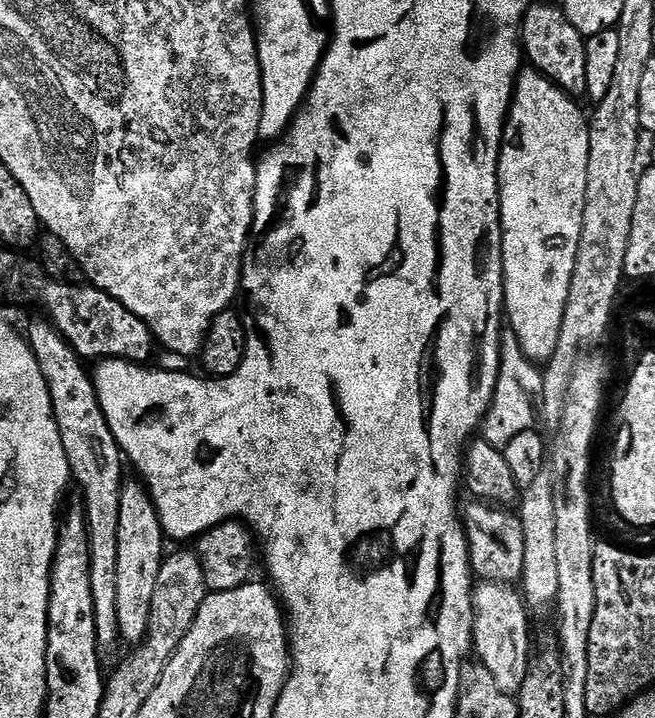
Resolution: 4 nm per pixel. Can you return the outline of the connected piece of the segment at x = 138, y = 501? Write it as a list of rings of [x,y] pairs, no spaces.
[[[125,479],[118,510],[118,630],[121,641],[135,646],[146,638],[150,626],[150,608],[158,583],[158,570],[166,555],[166,529],[158,518],[152,495],[139,479]]]

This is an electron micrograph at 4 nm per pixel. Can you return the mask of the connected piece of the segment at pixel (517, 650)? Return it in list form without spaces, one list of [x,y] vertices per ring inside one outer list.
[[[480,582],[475,585],[472,605],[476,615],[472,631],[475,659],[484,664],[486,670],[490,670],[494,682],[498,682],[503,692],[516,696],[522,690],[522,682],[526,682],[528,677],[530,659],[530,640],[528,644],[530,612],[523,595],[515,587],[506,584]]]

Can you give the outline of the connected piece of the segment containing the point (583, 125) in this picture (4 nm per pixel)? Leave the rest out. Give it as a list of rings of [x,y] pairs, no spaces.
[[[528,66],[521,71],[516,80],[516,92],[512,95],[512,109],[508,111],[508,120],[504,123],[504,141],[500,147],[500,225],[504,241],[504,312],[506,324],[510,327],[511,335],[522,346],[522,354],[533,362],[547,362],[558,350],[558,338],[562,334],[562,314],[566,310],[566,298],[570,294],[570,282],[574,274],[574,262],[578,258],[578,242],[582,234],[582,218],[586,206],[586,174],[588,173],[588,155],[590,154],[590,138],[588,137],[589,121],[580,113],[580,108],[575,99],[567,92],[562,91],[550,78],[546,78],[535,68]]]

